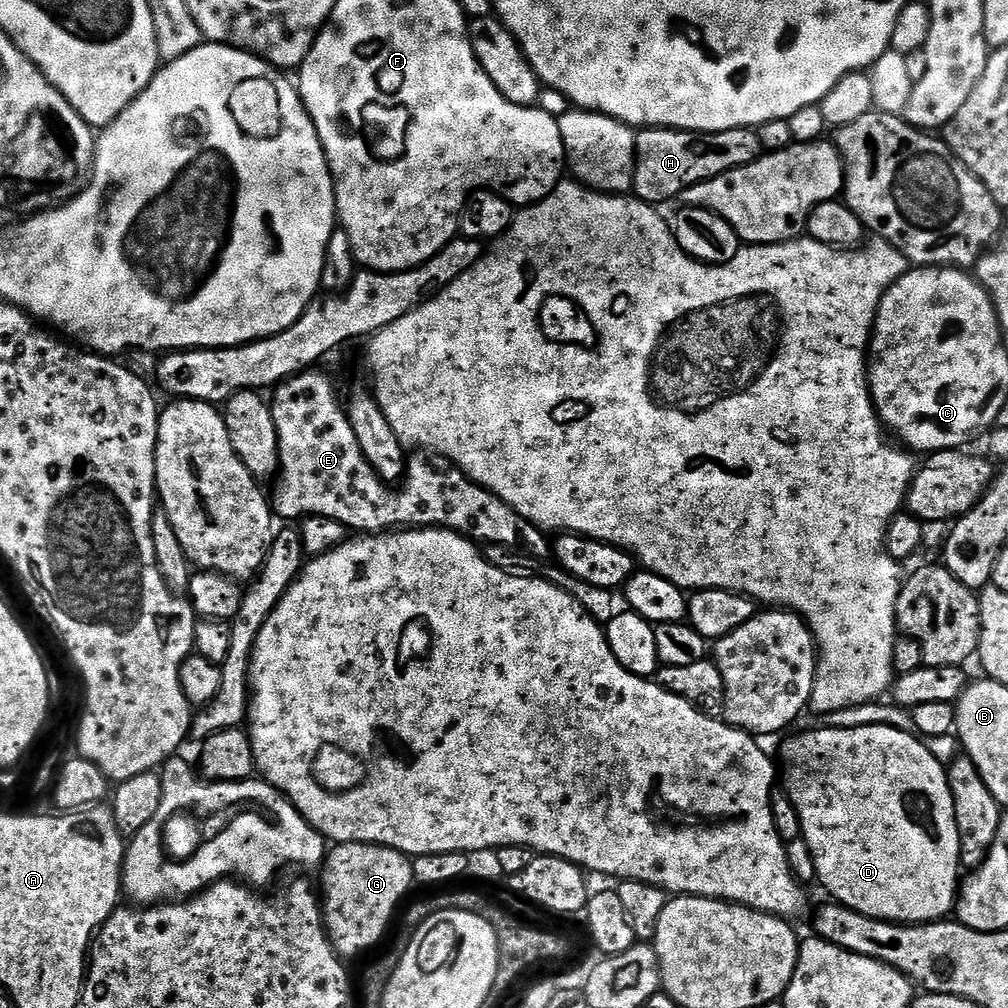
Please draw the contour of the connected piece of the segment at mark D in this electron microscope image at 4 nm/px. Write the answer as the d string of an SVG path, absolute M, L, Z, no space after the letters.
M860 724L857 728L812 728L809 732L800 732L797 736L790 737L781 746L779 763L782 765L783 791L788 793L798 810L800 835L806 846L810 846L810 854L814 854L819 887L824 887L835 903L844 904L858 914L866 914L879 920L892 920L895 924L930 924L934 920L943 920L953 915L958 885L962 880L960 839L958 822L954 822L954 798L950 794L945 765L938 758L934 758L923 739L917 738L911 731L908 732L891 728L888 724Z

